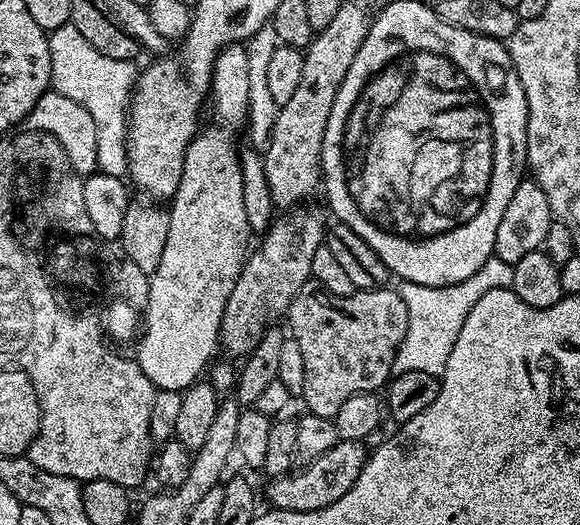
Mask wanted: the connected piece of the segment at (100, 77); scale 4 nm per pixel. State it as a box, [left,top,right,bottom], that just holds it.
[48,21,137,176]

